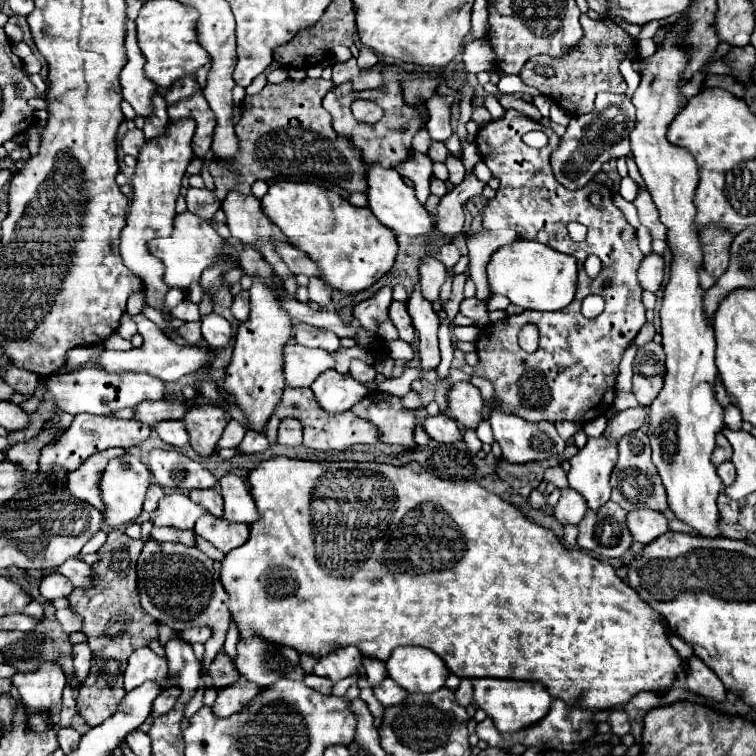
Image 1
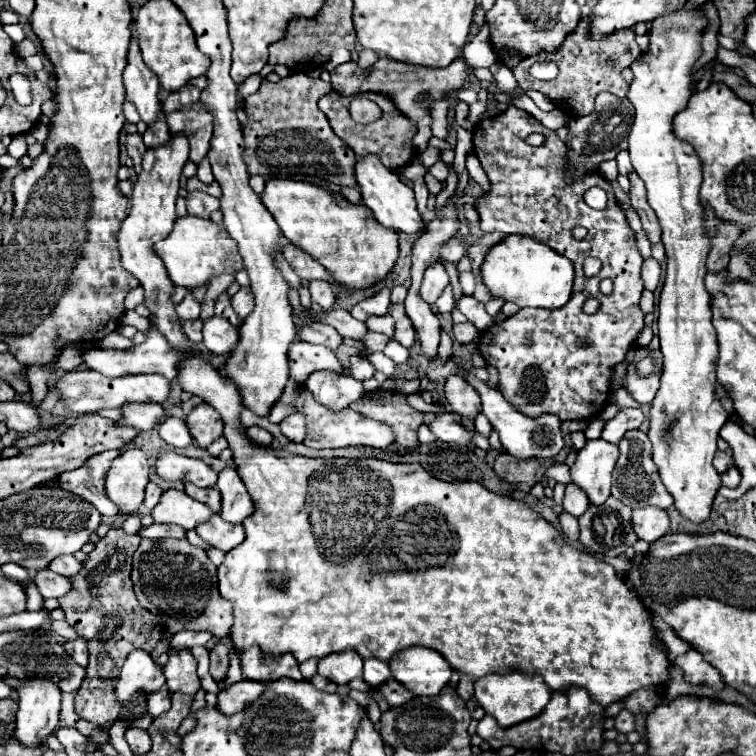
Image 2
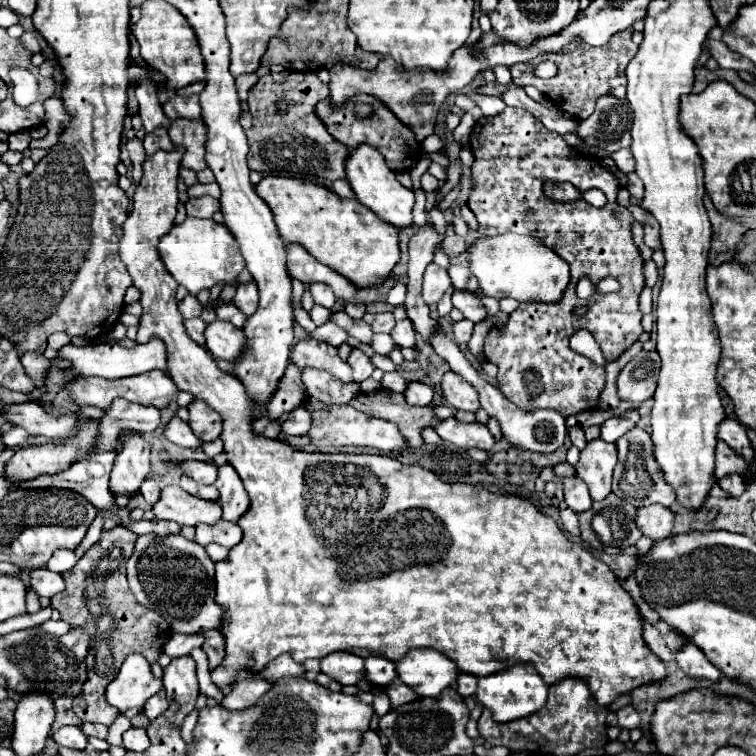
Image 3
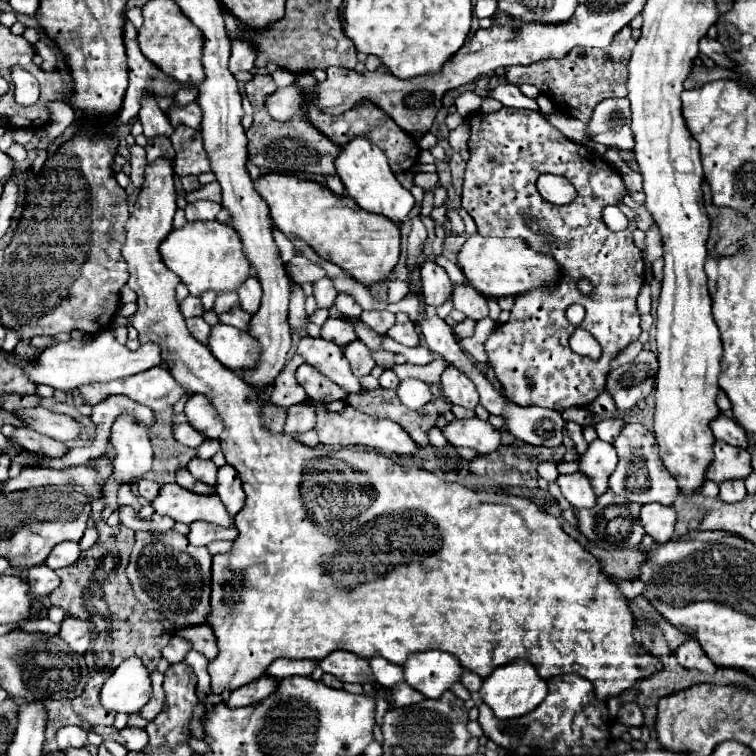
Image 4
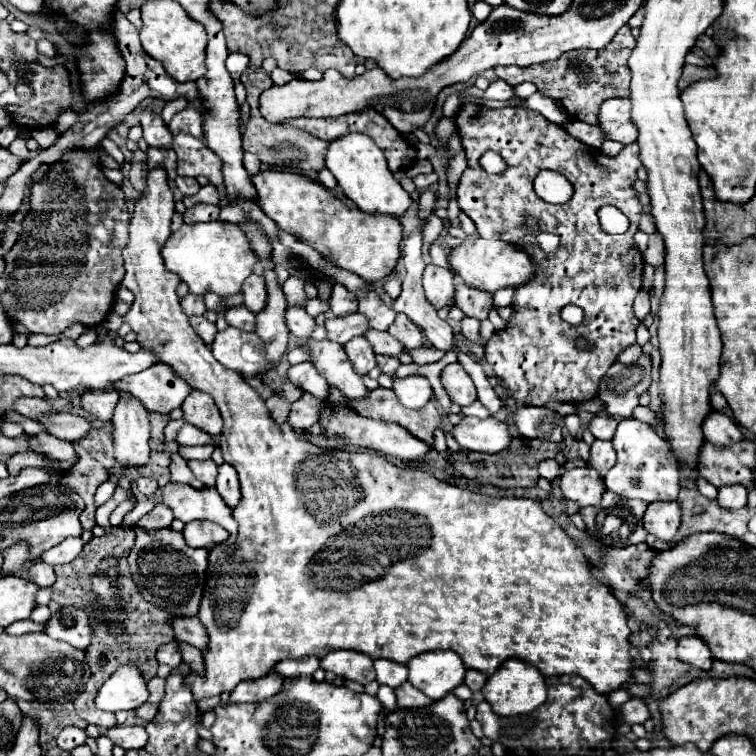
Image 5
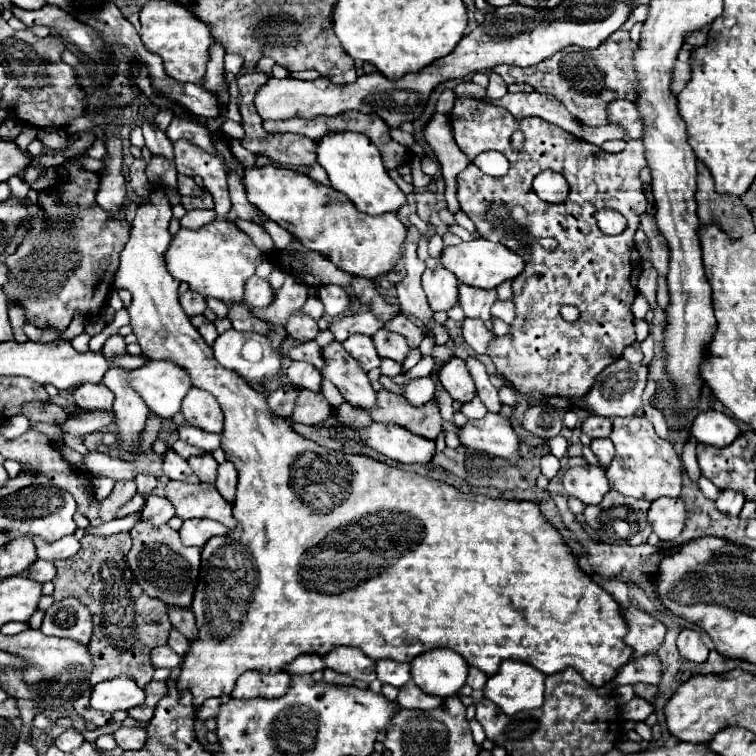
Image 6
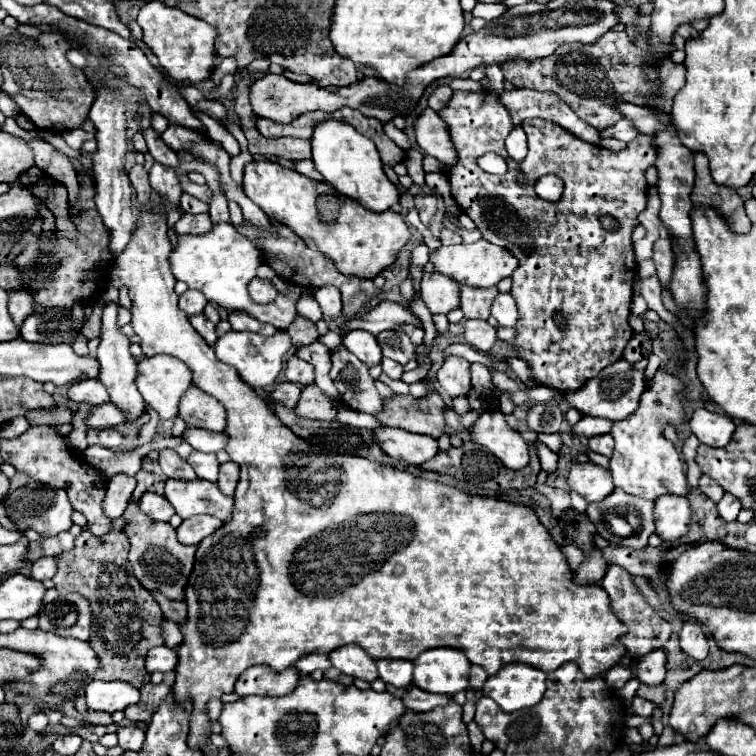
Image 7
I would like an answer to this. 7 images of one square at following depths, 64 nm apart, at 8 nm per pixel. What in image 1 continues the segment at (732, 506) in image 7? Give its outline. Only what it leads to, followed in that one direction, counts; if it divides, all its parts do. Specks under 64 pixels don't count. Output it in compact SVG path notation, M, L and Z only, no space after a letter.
M730 460L718 466L718 474L720 474L724 486L730 486L730 484L736 482L736 468L734 468L734 464Z

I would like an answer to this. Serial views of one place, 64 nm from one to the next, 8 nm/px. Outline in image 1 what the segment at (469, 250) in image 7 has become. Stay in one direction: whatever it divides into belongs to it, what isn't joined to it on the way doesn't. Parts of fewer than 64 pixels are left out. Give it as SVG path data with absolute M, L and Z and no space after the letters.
M518 238L516 242L498 248L492 254L486 272L492 294L502 294L512 304L526 310L562 310L572 302L576 292L576 260L534 240Z

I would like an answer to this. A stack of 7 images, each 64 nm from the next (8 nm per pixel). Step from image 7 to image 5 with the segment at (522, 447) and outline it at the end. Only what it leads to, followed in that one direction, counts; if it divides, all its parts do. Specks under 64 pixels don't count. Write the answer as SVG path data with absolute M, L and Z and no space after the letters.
M488 416L486 420L462 418L462 422L450 432L464 450L486 454L500 454L514 440L508 434L508 424L496 420L494 416Z

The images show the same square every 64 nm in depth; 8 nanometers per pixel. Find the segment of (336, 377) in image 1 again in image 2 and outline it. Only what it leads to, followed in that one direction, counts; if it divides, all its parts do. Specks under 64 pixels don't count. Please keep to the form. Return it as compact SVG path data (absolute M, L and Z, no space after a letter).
M312 372L304 386L320 404L332 410L342 410L364 394L362 382L354 380L350 374L338 376L334 372Z

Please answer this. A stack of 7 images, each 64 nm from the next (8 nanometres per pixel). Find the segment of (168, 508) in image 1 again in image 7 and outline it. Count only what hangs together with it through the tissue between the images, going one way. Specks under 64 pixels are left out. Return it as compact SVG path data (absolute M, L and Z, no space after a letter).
M166 480L166 500L174 506L180 518L194 514L210 514L220 520L230 520L234 512L234 498L224 496L216 482L206 480Z

